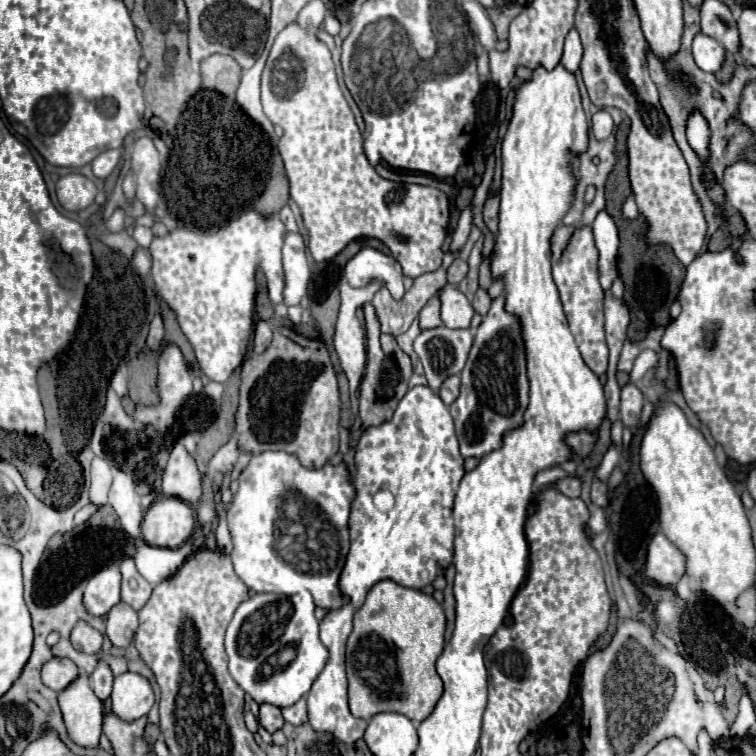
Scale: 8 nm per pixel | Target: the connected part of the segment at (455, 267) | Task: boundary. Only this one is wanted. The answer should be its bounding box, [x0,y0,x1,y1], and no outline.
[448,258,468,284]

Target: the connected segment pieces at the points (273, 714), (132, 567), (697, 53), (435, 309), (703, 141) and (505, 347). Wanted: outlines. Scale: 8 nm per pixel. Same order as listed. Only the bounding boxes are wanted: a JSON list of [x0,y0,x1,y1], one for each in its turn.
[[258,704,284,734],[120,558,154,610],[692,32,726,72],[418,296,442,330],[686,110,712,164],[450,296,528,458]]

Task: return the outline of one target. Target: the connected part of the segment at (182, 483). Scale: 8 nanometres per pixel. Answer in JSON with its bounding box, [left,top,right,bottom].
[162,442,202,507]

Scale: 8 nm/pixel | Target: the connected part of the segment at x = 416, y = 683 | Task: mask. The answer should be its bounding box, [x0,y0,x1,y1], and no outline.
[346,580,446,722]

